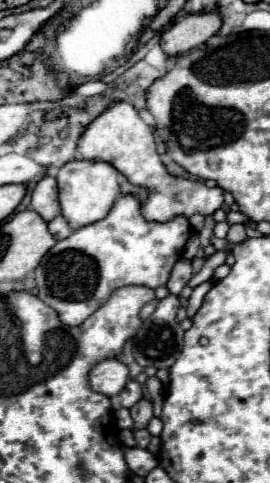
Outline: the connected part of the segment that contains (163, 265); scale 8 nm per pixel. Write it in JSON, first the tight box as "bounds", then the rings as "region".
{"bounds":[35,195,191,327],"region":[[[121,195],[115,205],[111,207],[109,215],[97,223],[79,227],[71,233],[71,237],[57,241],[47,255],[41,259],[39,267],[35,269],[37,281],[37,295],[59,313],[59,319],[65,325],[77,327],[81,325],[99,305],[103,305],[111,291],[123,285],[145,285],[157,289],[167,283],[171,271],[181,257],[181,251],[191,235],[191,225],[187,217],[173,217],[171,221],[147,221],[141,215],[141,201],[137,195]]]}

